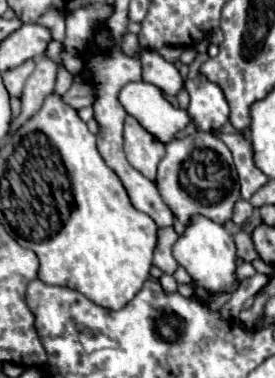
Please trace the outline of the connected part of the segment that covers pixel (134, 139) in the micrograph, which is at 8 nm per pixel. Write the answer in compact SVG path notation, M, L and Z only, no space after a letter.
M126 116L124 122L124 152L128 162L142 172L146 178L156 178L158 162L166 152L166 144L156 140L148 130L144 130L134 116Z

